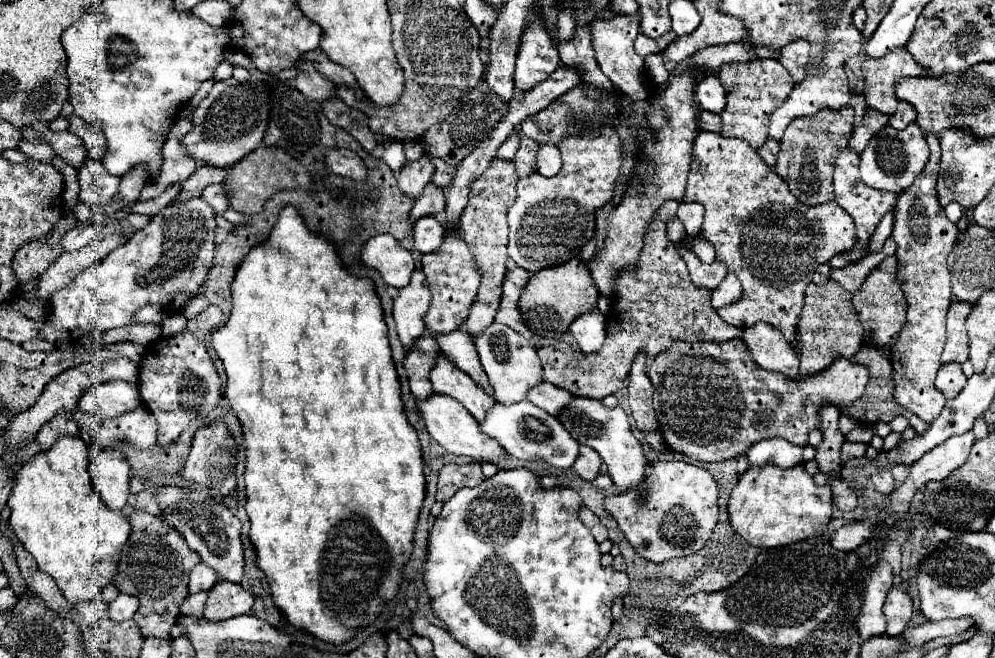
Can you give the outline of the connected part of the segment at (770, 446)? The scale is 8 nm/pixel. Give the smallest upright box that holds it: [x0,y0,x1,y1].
[746,438,804,468]

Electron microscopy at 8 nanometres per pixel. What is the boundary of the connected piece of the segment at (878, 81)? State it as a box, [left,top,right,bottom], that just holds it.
[862,48,926,116]

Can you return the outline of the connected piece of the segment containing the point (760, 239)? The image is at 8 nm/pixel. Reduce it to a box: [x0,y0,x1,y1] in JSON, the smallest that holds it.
[684,132,856,346]

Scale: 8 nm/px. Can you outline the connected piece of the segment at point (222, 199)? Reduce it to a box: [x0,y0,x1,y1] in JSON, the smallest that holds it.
[202,184,230,214]

